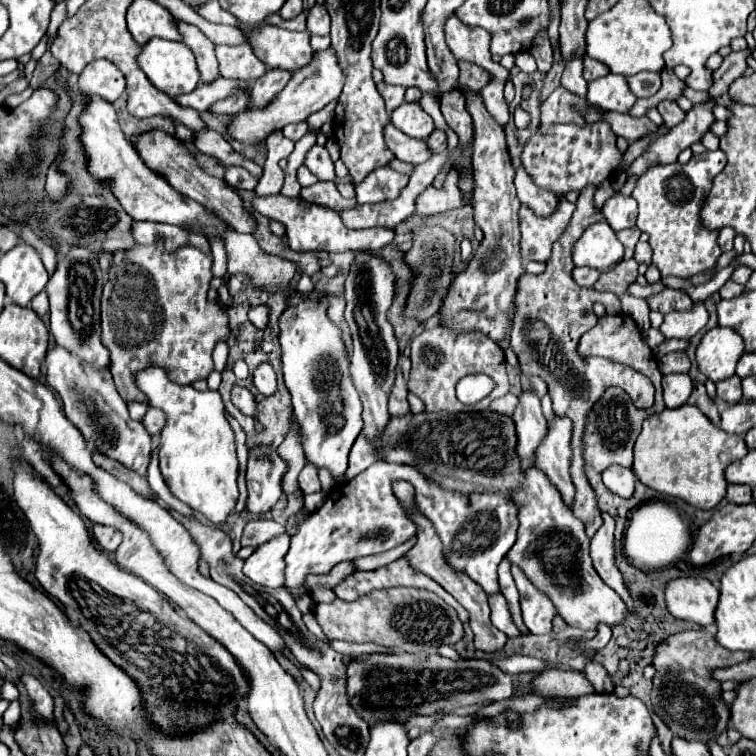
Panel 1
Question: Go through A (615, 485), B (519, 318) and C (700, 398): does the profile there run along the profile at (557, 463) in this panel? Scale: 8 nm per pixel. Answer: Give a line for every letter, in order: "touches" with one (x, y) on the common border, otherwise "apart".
A: apart
B: touches (572, 456)
C: apart

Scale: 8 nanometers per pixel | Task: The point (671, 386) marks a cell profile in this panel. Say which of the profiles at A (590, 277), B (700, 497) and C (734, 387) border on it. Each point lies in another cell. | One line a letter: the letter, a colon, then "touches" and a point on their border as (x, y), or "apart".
A: apart
B: touches (677, 407)
C: apart

